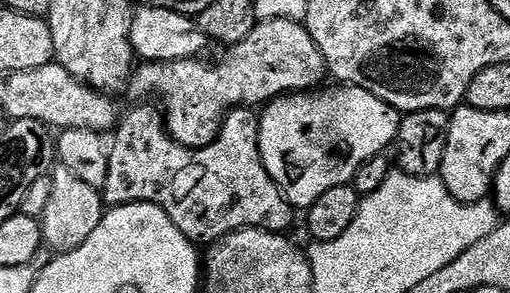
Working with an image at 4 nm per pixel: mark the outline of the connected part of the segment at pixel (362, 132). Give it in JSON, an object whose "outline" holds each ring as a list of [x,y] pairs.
{"outline":[[[352,86],[329,87],[278,96],[264,105],[259,116],[259,150],[263,166],[280,186],[285,199],[297,210],[308,210],[323,198],[323,194],[327,194],[327,190],[350,183],[363,162],[392,149],[403,119],[402,113],[367,90]]]}

